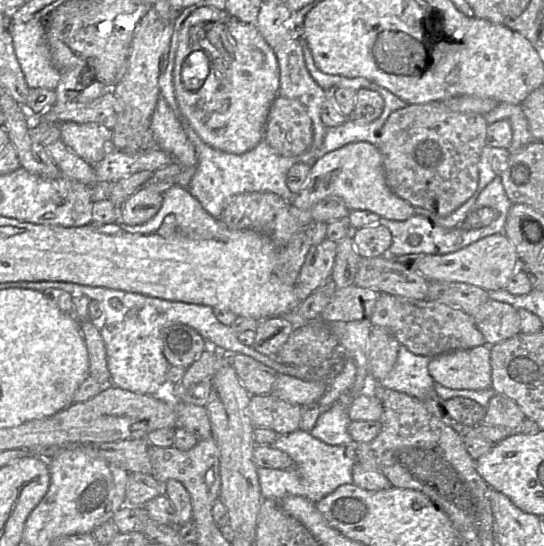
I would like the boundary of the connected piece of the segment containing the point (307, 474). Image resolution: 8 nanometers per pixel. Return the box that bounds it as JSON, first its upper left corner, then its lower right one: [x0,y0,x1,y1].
[258,430,357,503]

